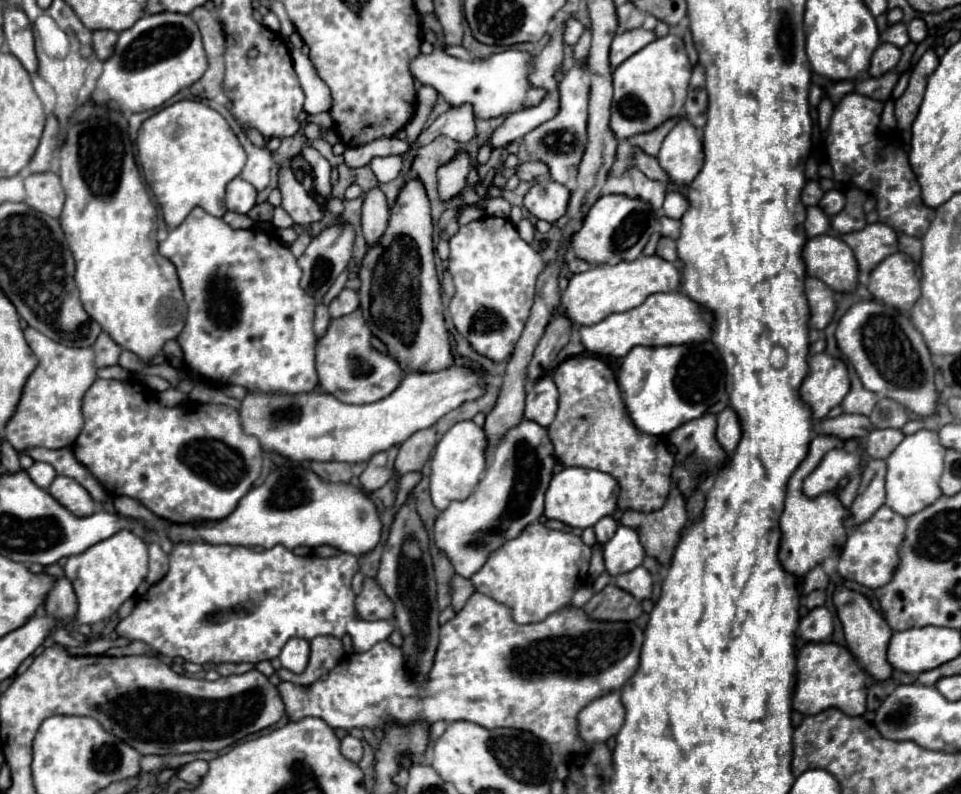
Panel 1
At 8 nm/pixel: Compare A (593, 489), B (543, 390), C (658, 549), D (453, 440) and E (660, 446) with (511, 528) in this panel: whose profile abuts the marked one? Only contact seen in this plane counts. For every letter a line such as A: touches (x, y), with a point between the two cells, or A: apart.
A: touches (546, 491)
B: touches (536, 422)
C: apart
D: touches (474, 489)
E: touches (553, 446)

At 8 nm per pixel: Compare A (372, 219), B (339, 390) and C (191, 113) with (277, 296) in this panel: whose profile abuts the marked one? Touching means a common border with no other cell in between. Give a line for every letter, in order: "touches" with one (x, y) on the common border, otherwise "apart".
A: apart
B: touches (315, 364)
C: touches (191, 210)

